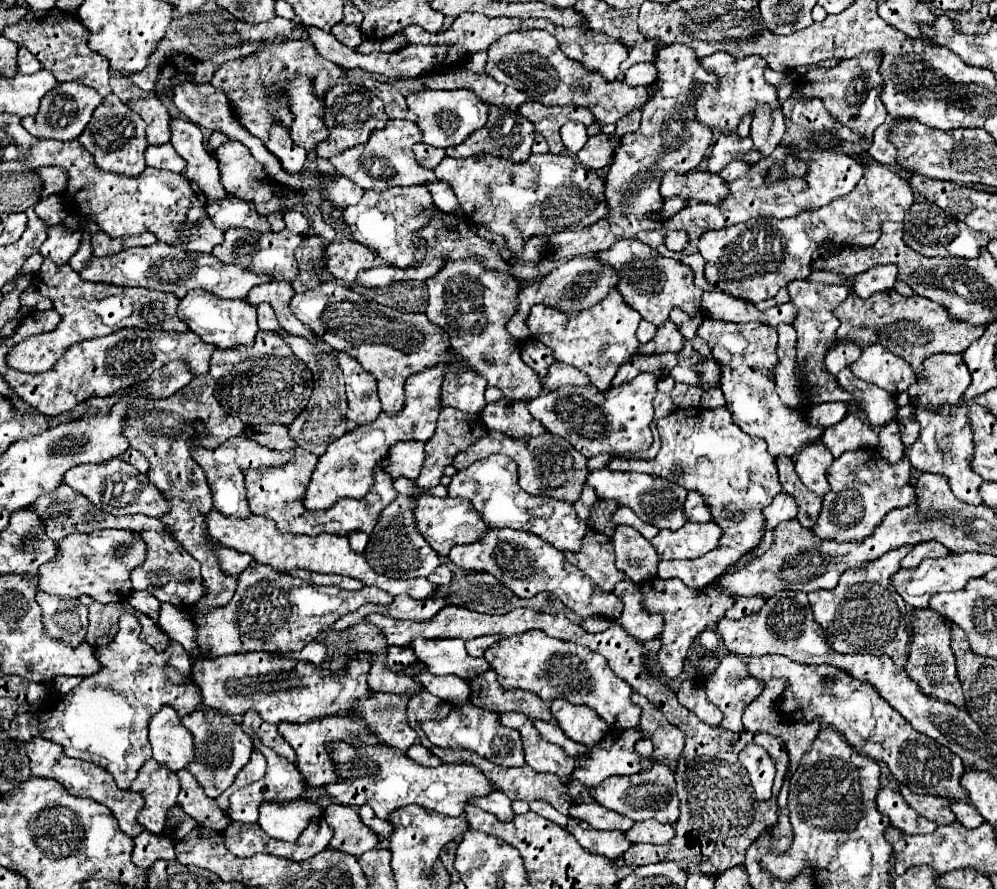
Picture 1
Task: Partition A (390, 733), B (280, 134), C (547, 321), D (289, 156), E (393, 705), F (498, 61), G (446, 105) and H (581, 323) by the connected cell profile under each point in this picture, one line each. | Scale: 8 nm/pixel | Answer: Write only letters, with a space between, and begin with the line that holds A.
A E
B D
C H
F
G

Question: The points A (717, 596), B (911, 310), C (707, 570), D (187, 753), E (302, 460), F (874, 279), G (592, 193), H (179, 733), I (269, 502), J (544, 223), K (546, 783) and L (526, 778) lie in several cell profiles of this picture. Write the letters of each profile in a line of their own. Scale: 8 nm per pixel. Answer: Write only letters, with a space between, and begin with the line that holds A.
A
B
C
D H
E I
F
G J
K L

